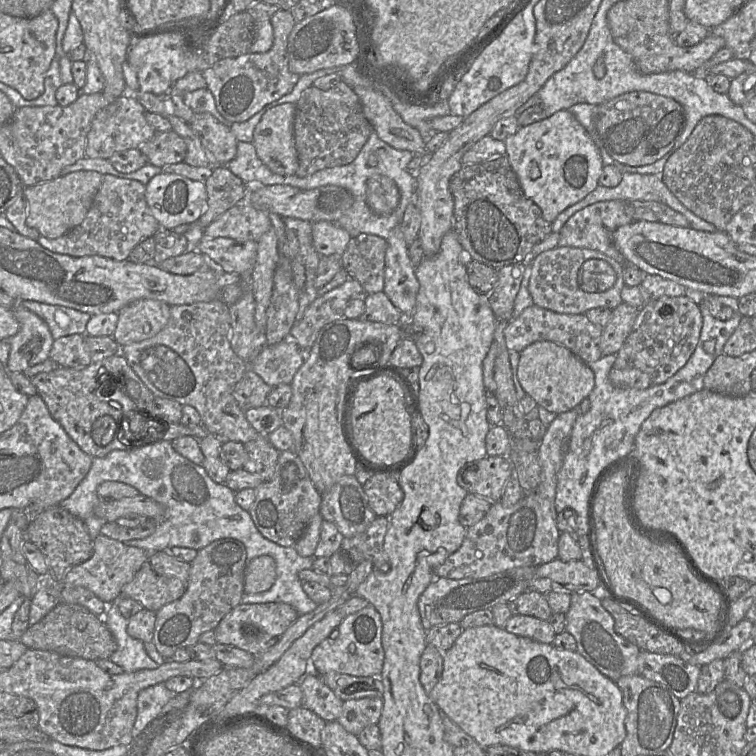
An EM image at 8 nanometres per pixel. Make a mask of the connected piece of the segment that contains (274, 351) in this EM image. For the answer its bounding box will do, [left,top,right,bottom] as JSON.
[249,338,306,387]

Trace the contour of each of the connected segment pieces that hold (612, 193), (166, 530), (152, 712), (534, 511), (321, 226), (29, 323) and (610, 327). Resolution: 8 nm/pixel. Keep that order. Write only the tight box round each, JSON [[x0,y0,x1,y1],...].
[[552,172,716,233],[60,435,317,615],[132,683,175,737],[434,407,578,579],[312,221,351,256],[9,303,54,373],[599,302,639,356]]

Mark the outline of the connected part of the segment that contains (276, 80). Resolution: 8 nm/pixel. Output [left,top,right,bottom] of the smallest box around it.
[202,9,300,122]

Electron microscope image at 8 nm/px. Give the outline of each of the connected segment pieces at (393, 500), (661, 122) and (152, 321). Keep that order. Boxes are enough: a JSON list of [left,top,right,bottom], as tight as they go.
[[363,475,404,516],[596,91,686,166],[113,299,170,346]]

